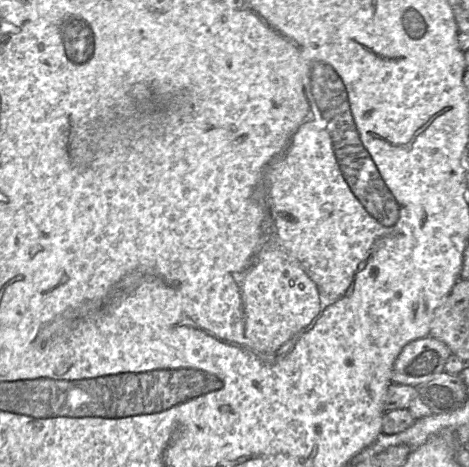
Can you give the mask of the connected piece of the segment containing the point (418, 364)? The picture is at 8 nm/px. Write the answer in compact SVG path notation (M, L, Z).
M431 336L406 344L395 360L392 382L419 386L444 372L447 358L452 354L442 341Z

